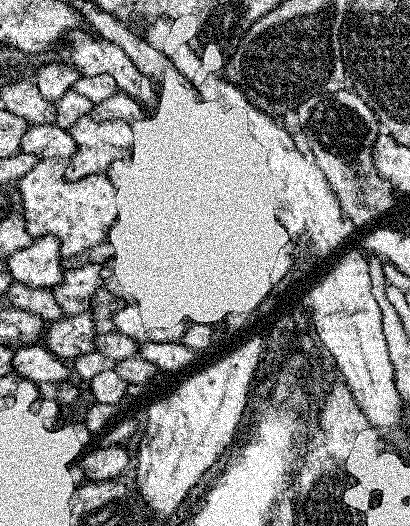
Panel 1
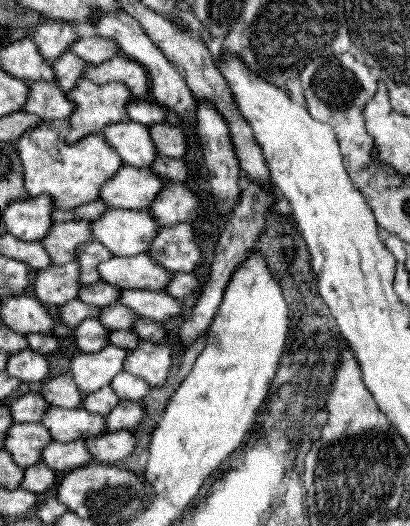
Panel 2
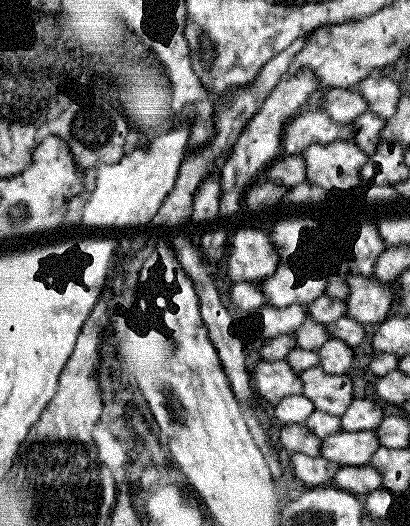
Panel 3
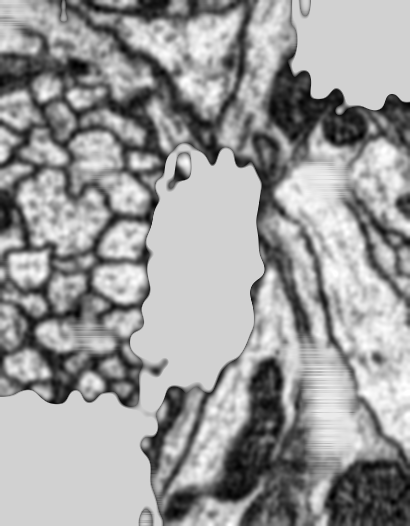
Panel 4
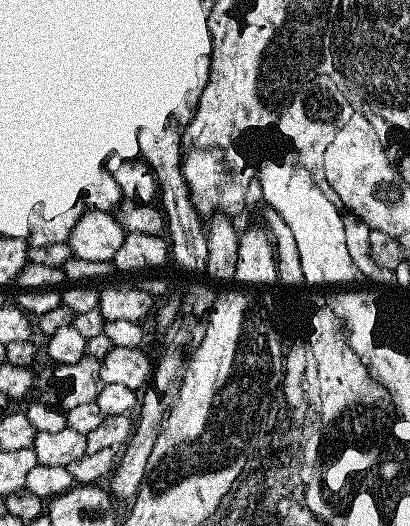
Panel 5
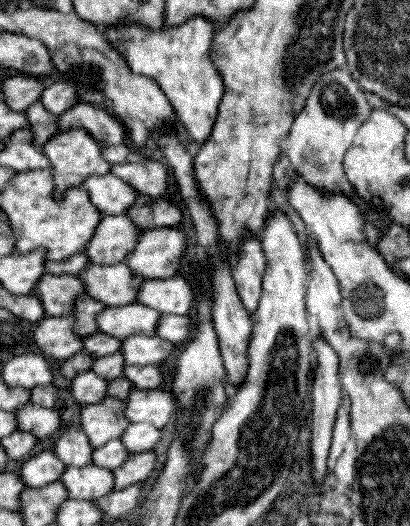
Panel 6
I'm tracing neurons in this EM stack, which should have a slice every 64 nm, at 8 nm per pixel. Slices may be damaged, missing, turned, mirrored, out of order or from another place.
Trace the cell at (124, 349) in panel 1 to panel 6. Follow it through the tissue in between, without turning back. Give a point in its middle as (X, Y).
(100, 345)

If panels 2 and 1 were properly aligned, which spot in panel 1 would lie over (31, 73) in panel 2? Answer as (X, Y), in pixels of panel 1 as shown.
(23, 112)

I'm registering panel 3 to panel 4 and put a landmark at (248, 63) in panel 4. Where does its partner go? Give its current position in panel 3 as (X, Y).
(190, 58)

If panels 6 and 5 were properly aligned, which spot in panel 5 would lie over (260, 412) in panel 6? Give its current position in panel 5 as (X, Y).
(228, 378)

